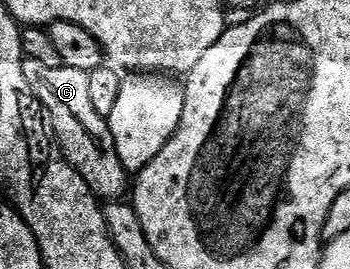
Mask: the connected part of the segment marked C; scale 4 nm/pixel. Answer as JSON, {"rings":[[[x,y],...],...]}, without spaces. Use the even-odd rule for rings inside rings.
{"rings":[[[24,58],[25,81],[29,81],[31,92],[41,101],[49,116],[49,126],[54,142],[62,151],[67,163],[89,185],[92,195],[100,201],[119,201],[129,191],[129,173],[117,157],[117,145],[113,141],[111,124],[93,109],[89,98],[89,77],[81,69],[69,69],[62,66],[52,69],[37,61]]]}

